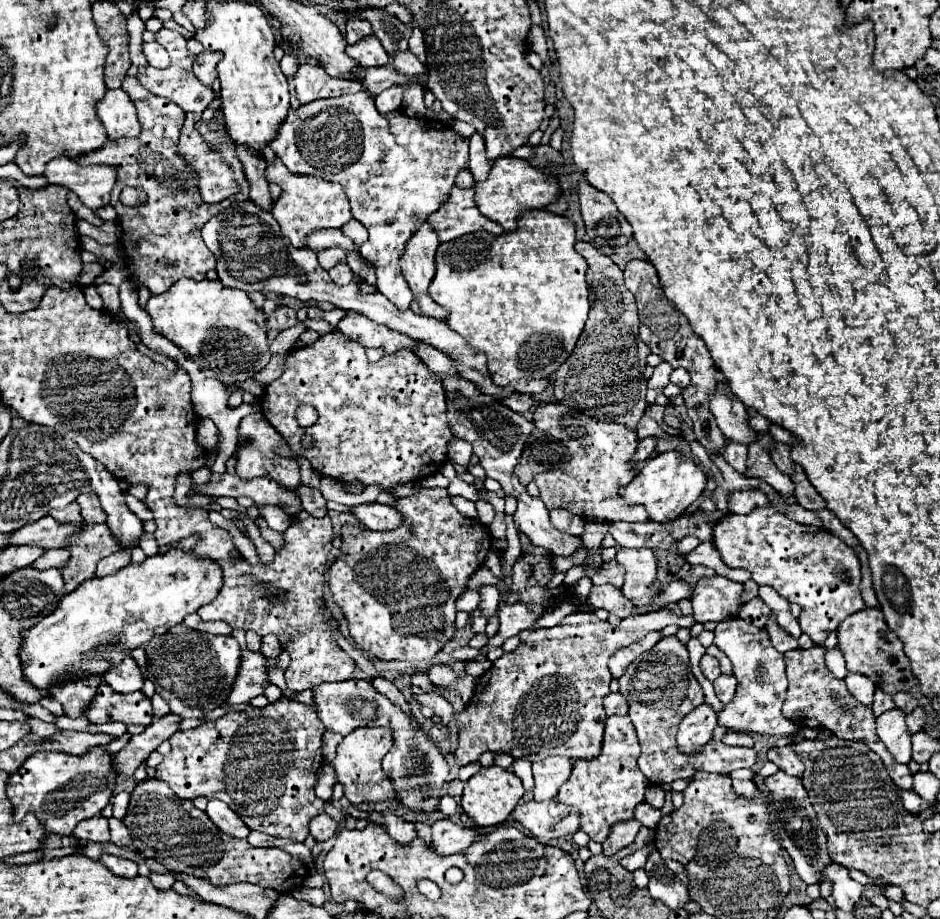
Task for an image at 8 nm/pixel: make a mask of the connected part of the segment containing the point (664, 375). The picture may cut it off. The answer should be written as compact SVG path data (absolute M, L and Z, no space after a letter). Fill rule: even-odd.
M665 361L655 367L653 377L647 381L647 403L653 403L655 397L663 391L663 387L669 383L669 373L671 371L673 371L673 367L669 367Z

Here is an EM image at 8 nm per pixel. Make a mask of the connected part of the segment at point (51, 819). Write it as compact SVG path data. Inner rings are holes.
M95 747L85 755L69 753L33 753L17 773L9 777L7 797L13 803L15 821L21 821L29 811L37 815L49 833L73 835L79 821L99 815L109 803L115 789L117 773L113 771L113 757Z

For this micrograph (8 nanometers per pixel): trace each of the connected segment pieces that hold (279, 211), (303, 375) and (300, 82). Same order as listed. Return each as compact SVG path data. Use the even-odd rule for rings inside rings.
M279 157L267 167L269 181L277 183L281 187L281 197L273 205L273 217L277 219L281 233L289 237L293 247L301 249L307 247L307 237L317 229L341 229L347 221L353 219L349 201L337 183L321 181L317 177L297 177L295 173L289 173L285 165L279 161Z
M341 331L327 333L315 343L287 355L285 373L265 389L261 413L277 429L277 433L321 475L333 477L341 483L383 485L385 489L393 489L399 483L419 481L439 471L447 459L447 445L453 437L447 427L443 387L437 375L433 375L413 351L403 349L401 353L383 355L377 363L369 363L365 347L345 337ZM303 403L309 403L319 411L317 423L309 429L299 427L295 421L295 409ZM305 435L313 439L309 449L305 449L301 443Z
M301 65L293 77L295 81L295 95L299 103L311 103L315 99L329 99L329 97L343 97L357 91L367 91L363 83L357 81L337 81L329 77L317 65Z

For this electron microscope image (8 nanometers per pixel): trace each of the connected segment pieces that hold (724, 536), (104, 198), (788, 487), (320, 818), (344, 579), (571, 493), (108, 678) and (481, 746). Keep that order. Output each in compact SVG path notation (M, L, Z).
M771 503L763 509L753 509L753 513L749 515L727 513L725 517L721 517L713 527L713 545L723 555L723 561L727 567L747 569L753 573L753 581L757 585L769 585L789 603L799 603L801 609L809 609L811 613L815 611L819 615L819 637L813 639L813 643L819 647L825 643L831 631L837 631L837 627L845 617L865 607L859 593L861 571L859 571L859 559L855 551L847 547L839 537L829 533L827 529L801 525L789 519L783 511L775 509Z
M57 157L45 167L49 183L63 185L79 195L89 209L99 209L109 203L109 193L115 185L117 171L111 165L79 165L67 157Z
M765 435L761 437L757 443L749 445L749 453L747 453L747 473L745 477L753 477L753 479L763 479L765 483L769 483L775 491L779 491L781 495L791 495L795 485L793 481L781 473L775 463L769 457L769 451L765 447L771 447L775 441Z
M325 813L317 815L313 821L311 821L311 835L315 837L315 841L319 843L327 843L335 837L335 831L337 831L337 821Z
M421 489L411 497L399 499L395 509L403 515L403 523L395 531L369 531L363 525L343 525L343 557L337 557L329 569L329 591L343 611L349 633L359 649L387 661L429 661L447 641L455 639L455 601L465 591L471 575L485 563L493 537L483 523L475 519L467 523L467 517L453 507L447 489Z
M541 403L535 409L533 423L537 429L557 437L567 449L569 461L557 471L545 471L535 477L541 491L541 499L547 509L563 507L579 517L601 519L607 523L615 521L649 521L645 507L629 505L621 499L619 489L635 477L635 451L639 437L635 431L619 423L605 423L583 413L571 415L571 409L557 403Z
M125 657L121 663L111 665L103 673L103 681L117 693L133 693L143 687L143 675L133 657Z
M661 609L647 615L629 615L617 627L613 627L609 621L599 621L594 612L590 615L588 613L575 611L567 615L559 625L549 629L535 627L513 653L505 653L503 657L499 657L491 665L491 669L477 679L471 703L455 717L455 723L459 727L459 747L453 757L459 767L479 761L481 753L485 751L507 753L515 759L529 759L531 763L537 763L551 755L565 755L571 759L595 759L601 753L607 719L603 697L609 695L611 683L611 673L607 667L609 657L615 651L639 641L649 631L661 631L663 627L673 623L689 629L695 623L691 615L679 617L671 609Z

